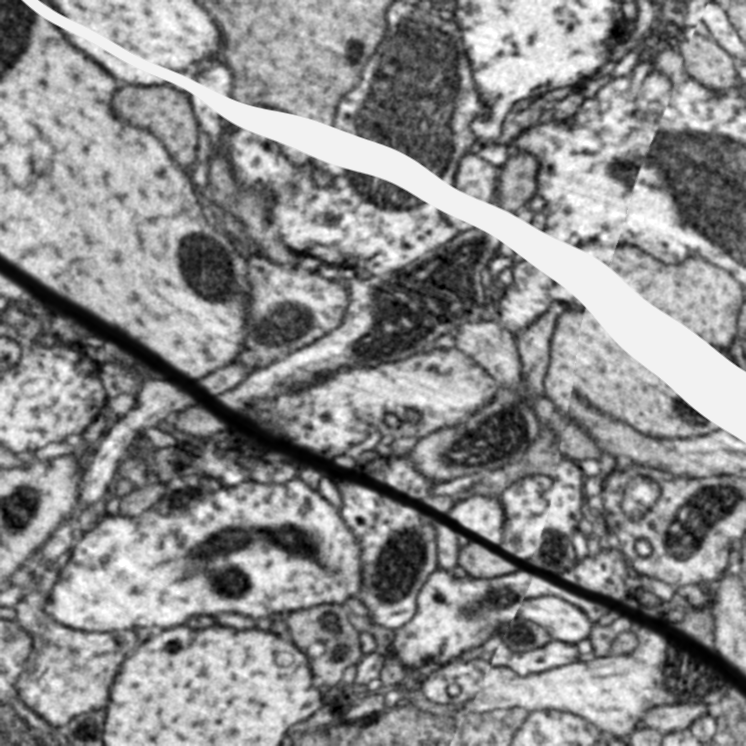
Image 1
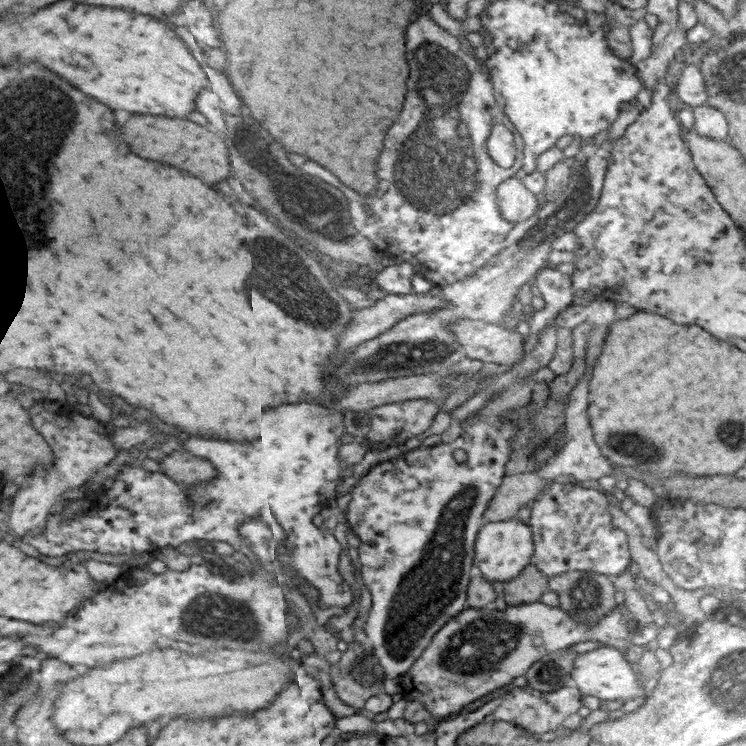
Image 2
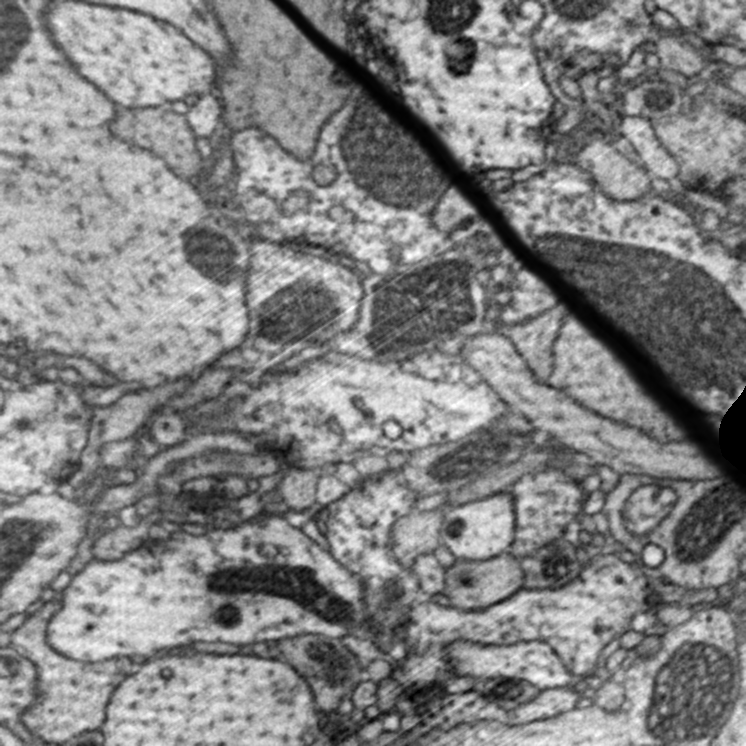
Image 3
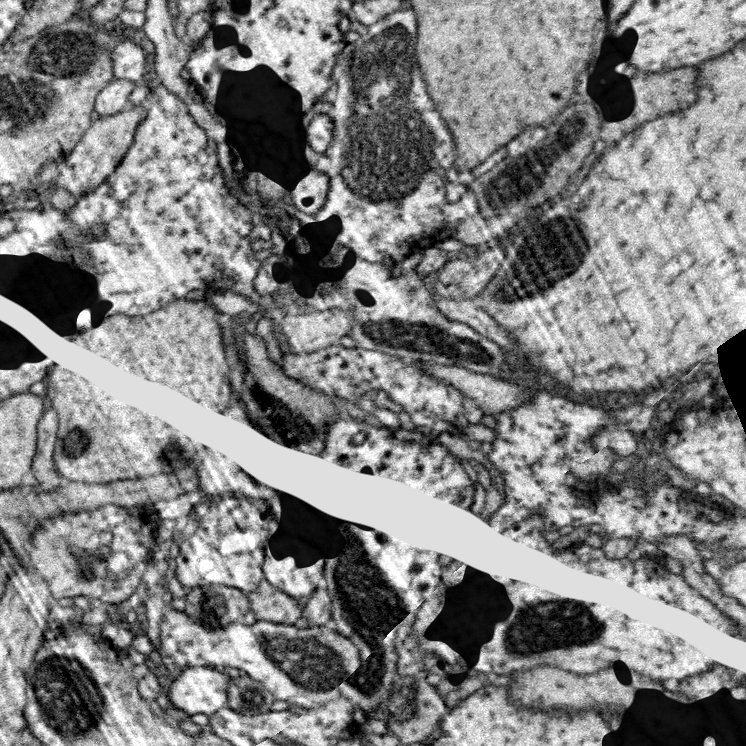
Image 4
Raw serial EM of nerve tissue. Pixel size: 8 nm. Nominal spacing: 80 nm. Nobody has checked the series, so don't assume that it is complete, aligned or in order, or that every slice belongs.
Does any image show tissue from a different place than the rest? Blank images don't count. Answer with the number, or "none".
none

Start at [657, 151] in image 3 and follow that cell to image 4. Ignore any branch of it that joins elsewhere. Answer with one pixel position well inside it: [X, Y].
[115, 98]

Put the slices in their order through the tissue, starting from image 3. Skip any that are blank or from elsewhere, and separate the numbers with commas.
3, 1, 4, 2

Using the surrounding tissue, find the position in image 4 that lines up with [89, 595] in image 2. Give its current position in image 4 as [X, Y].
[700, 585]

